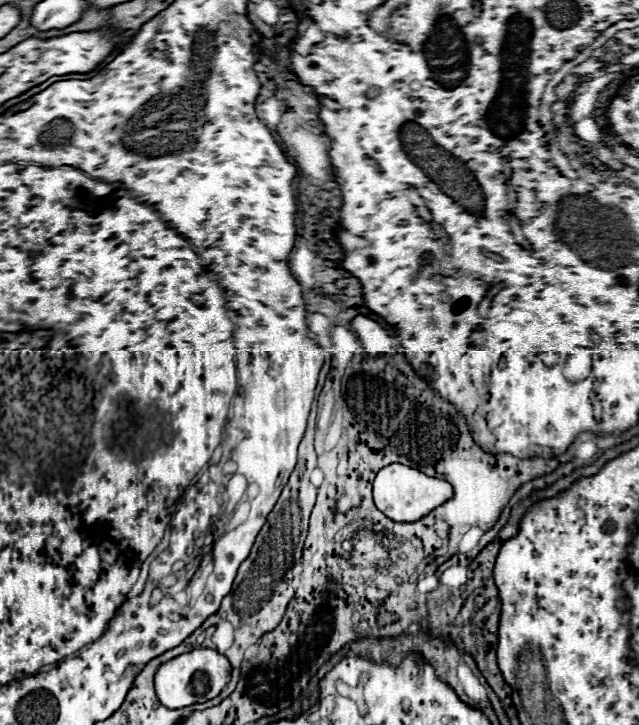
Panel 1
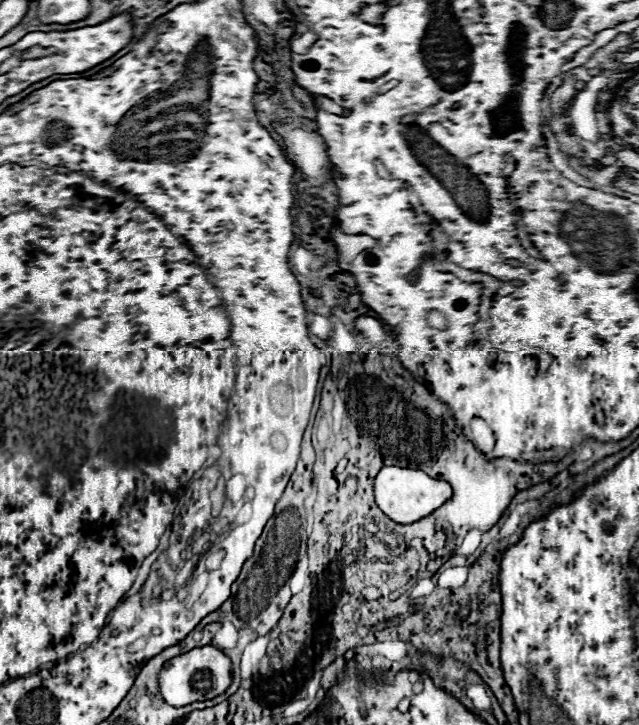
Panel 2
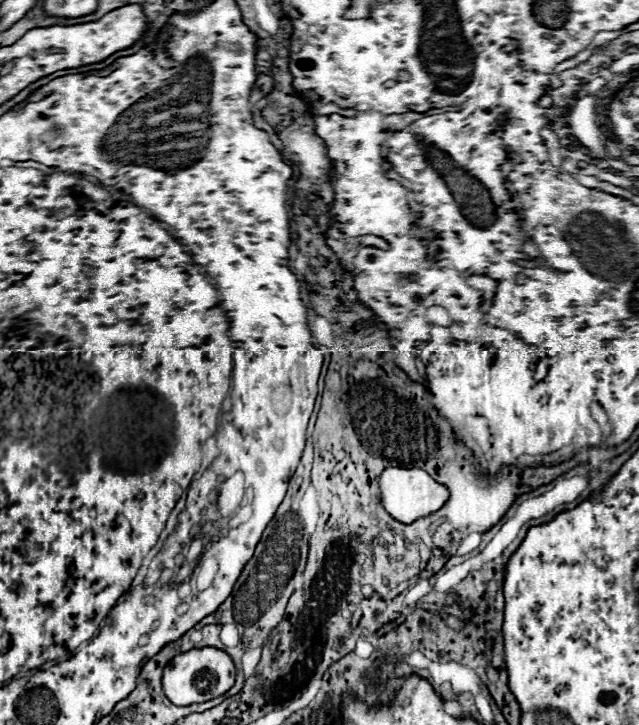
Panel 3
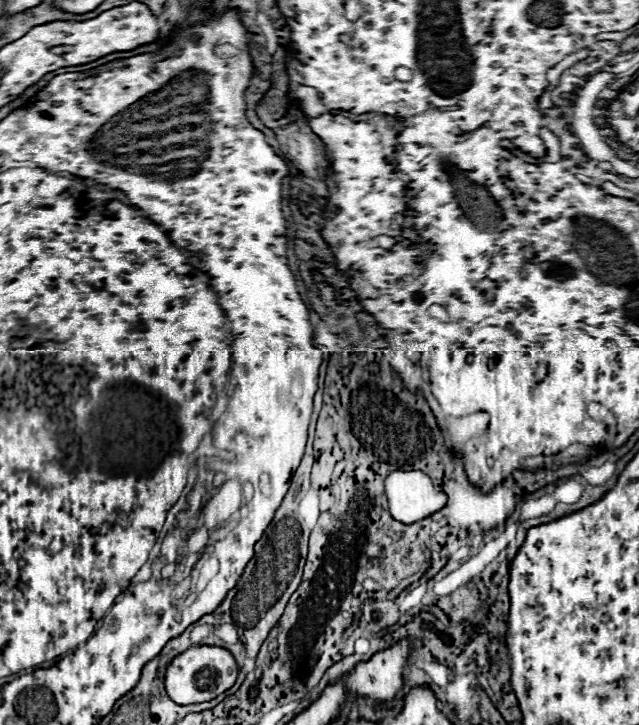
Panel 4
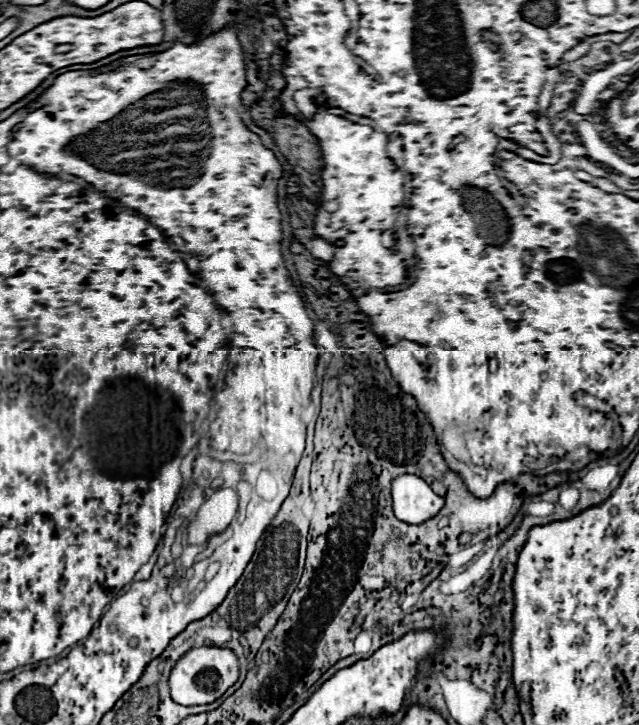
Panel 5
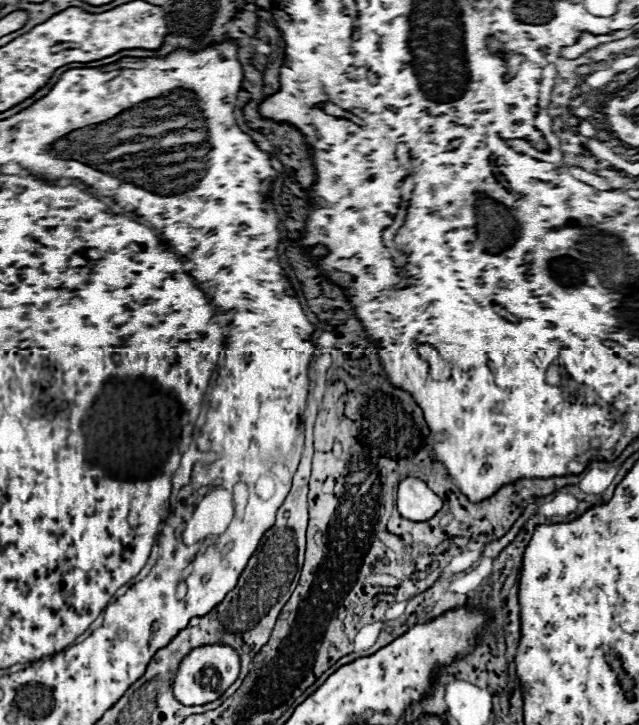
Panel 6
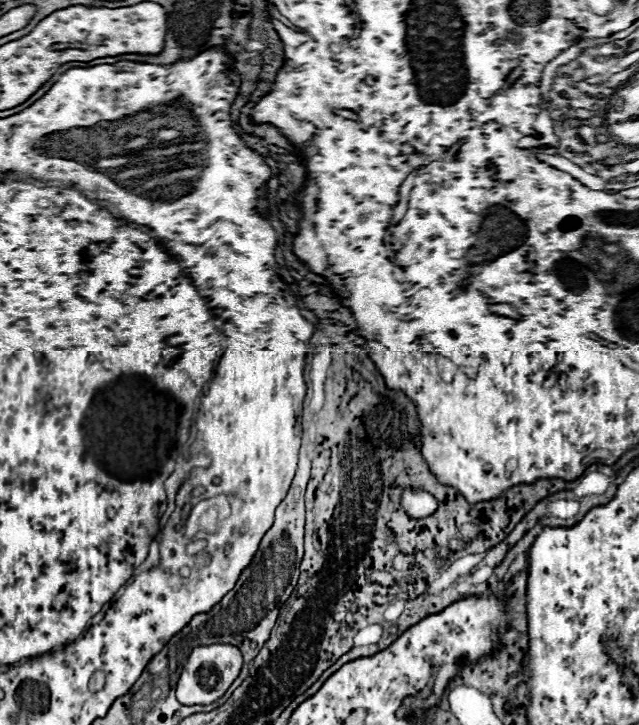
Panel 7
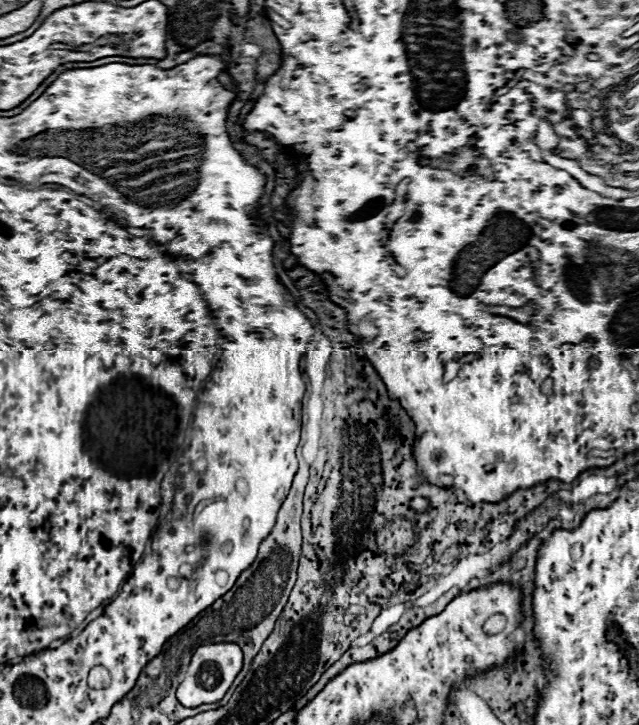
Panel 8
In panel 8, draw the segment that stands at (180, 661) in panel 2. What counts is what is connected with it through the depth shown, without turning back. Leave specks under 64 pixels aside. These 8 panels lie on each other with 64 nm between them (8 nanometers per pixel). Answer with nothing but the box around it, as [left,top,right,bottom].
[176,642,242,708]

